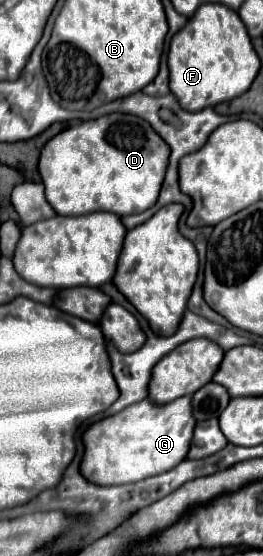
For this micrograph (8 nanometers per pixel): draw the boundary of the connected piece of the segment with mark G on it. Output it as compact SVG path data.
M181 397L165 405L153 403L151 399L133 403L131 407L93 423L85 431L81 471L99 485L125 485L161 475L187 457L195 425L191 397Z

